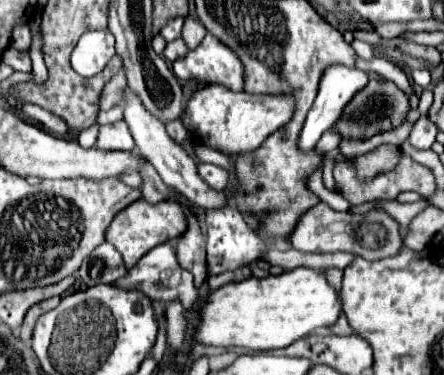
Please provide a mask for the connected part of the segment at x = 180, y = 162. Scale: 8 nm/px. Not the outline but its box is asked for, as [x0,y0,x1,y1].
[125,88,227,210]

